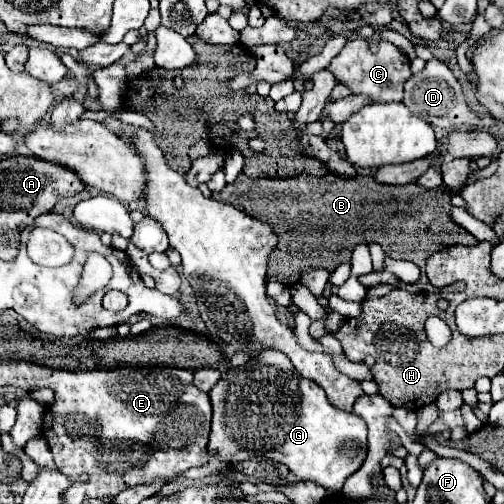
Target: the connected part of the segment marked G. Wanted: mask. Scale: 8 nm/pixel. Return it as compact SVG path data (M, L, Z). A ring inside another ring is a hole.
M259 351L257 357L245 365L227 369L221 373L221 381L209 391L213 407L211 435L207 443L209 457L219 455L225 467L219 475L239 473L239 463L251 457L273 459L289 467L289 471L301 481L315 481L325 489L339 491L349 475L353 475L367 457L367 425L359 415L339 411L333 407L325 391L311 379L301 377L293 363L281 351Z

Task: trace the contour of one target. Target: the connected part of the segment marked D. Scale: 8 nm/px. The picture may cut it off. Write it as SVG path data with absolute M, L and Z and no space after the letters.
M439 59L429 61L421 73L411 75L411 79L407 79L403 103L411 109L413 115L421 117L423 121L427 121L435 127L443 127L443 129L453 129L453 127L461 127L461 125L493 127L497 123L497 119L493 119L489 113L477 113L467 107L459 81L455 79L453 71Z

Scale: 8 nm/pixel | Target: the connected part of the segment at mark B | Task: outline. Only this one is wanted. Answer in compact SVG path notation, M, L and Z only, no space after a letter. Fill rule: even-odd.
M239 173L231 185L219 193L213 193L213 199L273 223L275 233L279 233L279 243L269 257L267 281L279 281L291 287L307 269L325 269L333 273L341 263L351 261L355 245L369 241L379 243L391 259L413 261L421 270L421 281L416 284L409 285L403 281L400 281L399 287L378 284L367 289L364 300L386 295L396 288L411 292L441 292L425 277L427 257L451 243L479 243L451 219L449 213L453 205L449 189L423 189L417 187L417 183L395 187L379 185L373 177L365 175L343 179L333 173L325 173L321 177L299 175L295 179L251 179L245 173Z

